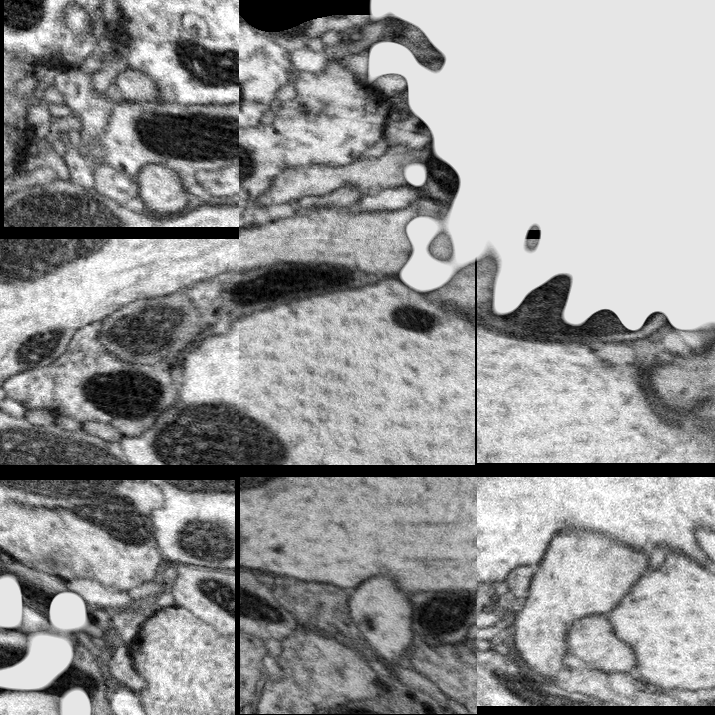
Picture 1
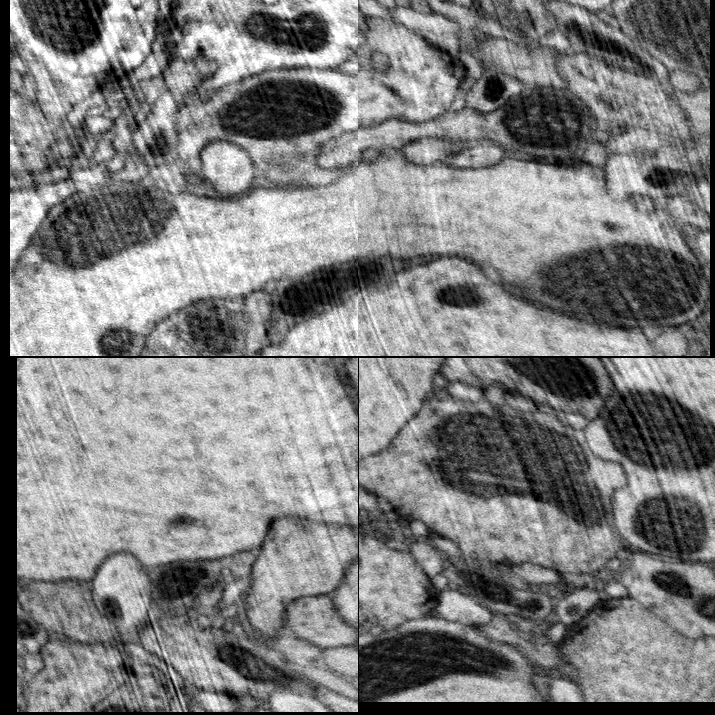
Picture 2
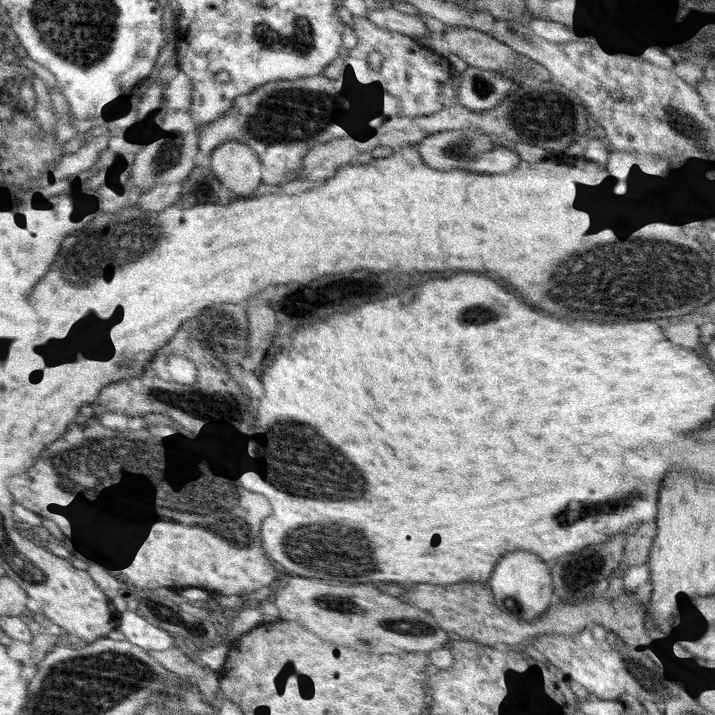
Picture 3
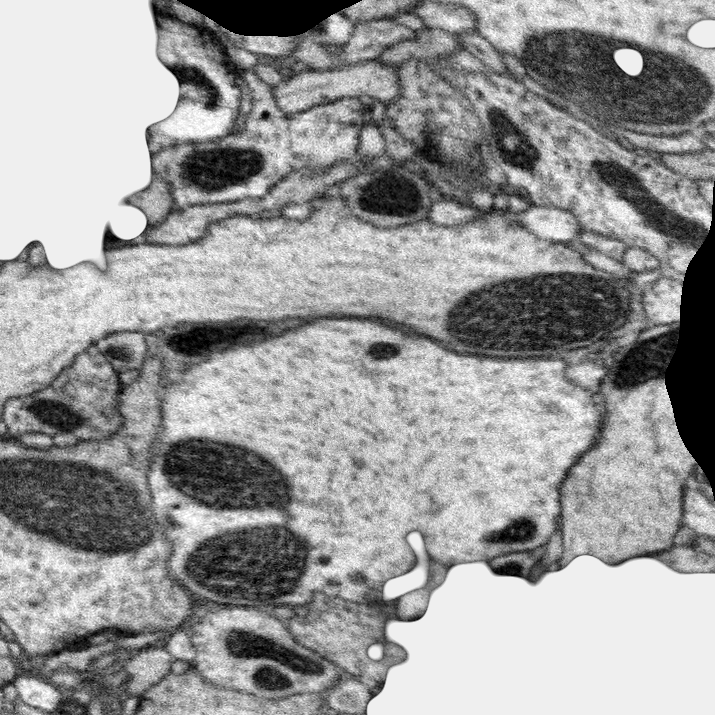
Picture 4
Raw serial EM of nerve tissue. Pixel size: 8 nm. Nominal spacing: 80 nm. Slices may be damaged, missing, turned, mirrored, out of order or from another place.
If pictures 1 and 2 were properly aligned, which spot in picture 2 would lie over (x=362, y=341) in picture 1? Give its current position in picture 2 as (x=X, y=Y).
(x=413, y=329)

